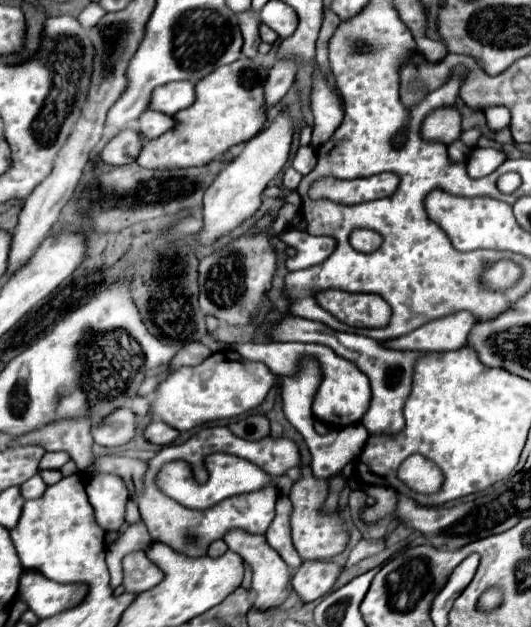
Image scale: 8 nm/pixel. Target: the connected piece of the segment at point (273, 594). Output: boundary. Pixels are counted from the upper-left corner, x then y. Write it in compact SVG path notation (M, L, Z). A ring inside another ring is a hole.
M231 530L229 534L225 534L223 538L229 546L229 550L237 552L253 570L253 584L251 584L251 590L255 592L255 608L259 610L267 610L267 608L273 608L273 606L279 606L289 590L291 590L291 570L289 566L281 560L281 556L265 542L265 536L253 536L249 532L243 532L243 530Z

